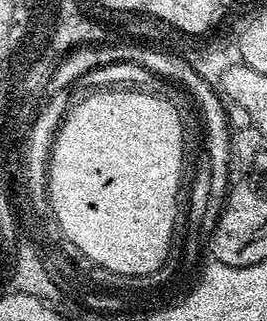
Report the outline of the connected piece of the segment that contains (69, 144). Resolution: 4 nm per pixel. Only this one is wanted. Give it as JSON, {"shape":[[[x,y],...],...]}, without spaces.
{"shape":[[[119,89],[116,95],[101,95],[91,102],[80,103],[79,111],[68,110],[51,144],[50,168],[47,176],[47,189],[54,217],[65,236],[77,245],[83,253],[97,265],[109,271],[149,271],[163,260],[167,250],[168,232],[171,230],[172,203],[175,196],[176,176],[179,173],[179,120],[172,110],[170,98],[159,93],[148,93],[143,89]]]}

